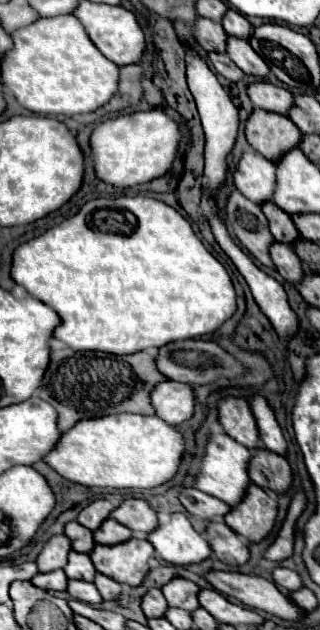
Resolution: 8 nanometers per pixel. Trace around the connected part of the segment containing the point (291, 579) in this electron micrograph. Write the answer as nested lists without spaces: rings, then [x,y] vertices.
[[[274,568],[274,570],[272,570],[272,580],[274,580],[274,584],[276,584],[282,592],[290,592],[290,590],[302,588],[302,582],[300,582],[298,574],[292,572],[292,570],[288,570],[288,568]]]

